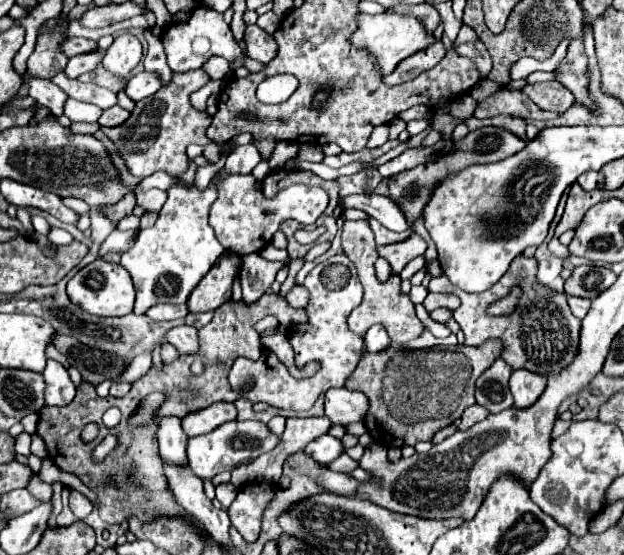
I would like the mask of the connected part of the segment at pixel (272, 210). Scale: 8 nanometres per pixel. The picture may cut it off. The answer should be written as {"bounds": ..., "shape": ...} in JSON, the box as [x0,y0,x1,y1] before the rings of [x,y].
{"bounds":[210,174,328,256],"shape":[[[250,174],[224,176],[218,184],[218,190],[218,200],[212,204],[210,210],[210,226],[216,230],[216,238],[220,240],[220,244],[228,252],[234,252],[238,256],[260,252],[262,248],[266,248],[282,220],[294,218],[300,224],[312,224],[328,206],[328,194],[322,188],[304,184],[288,186],[282,192],[278,192],[276,198],[270,200],[260,190],[256,190],[256,180]]]}

